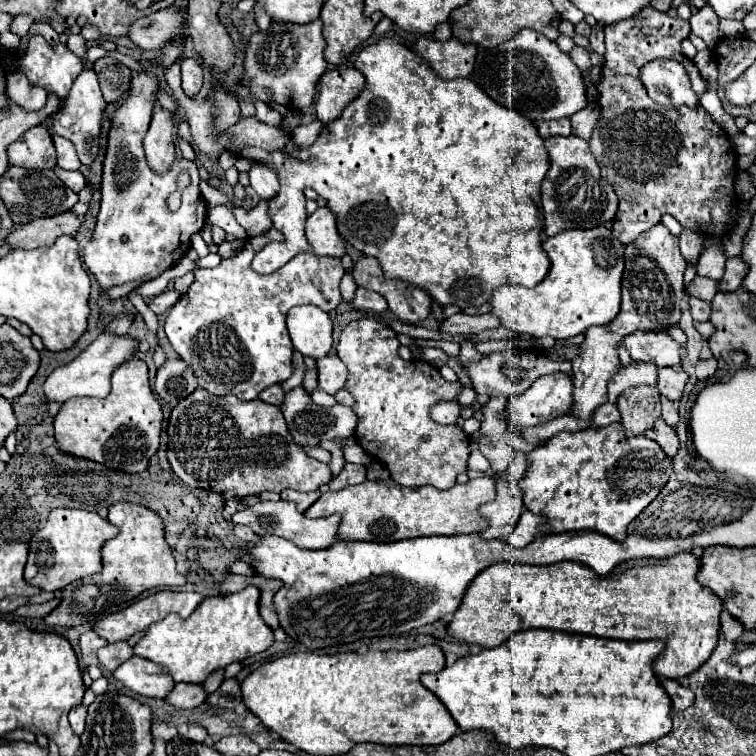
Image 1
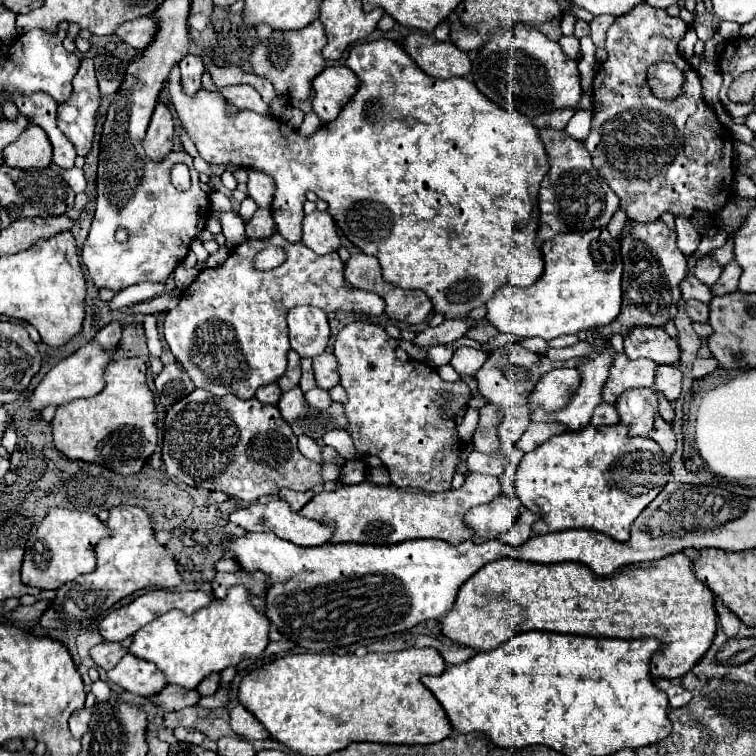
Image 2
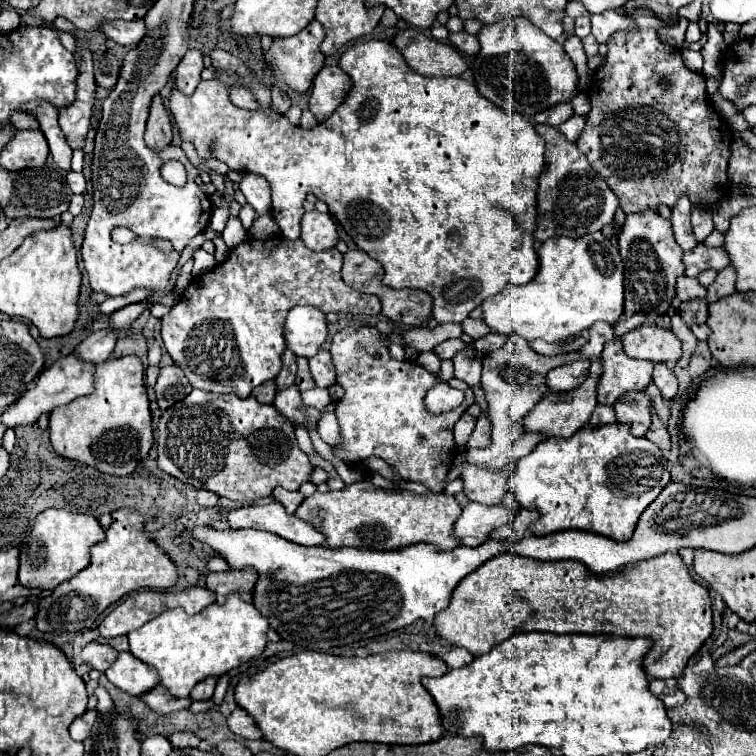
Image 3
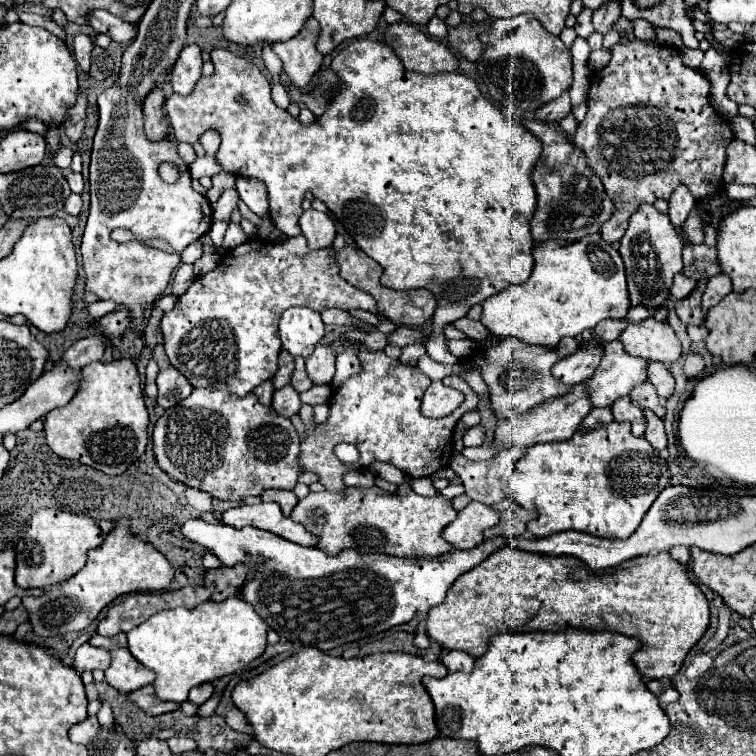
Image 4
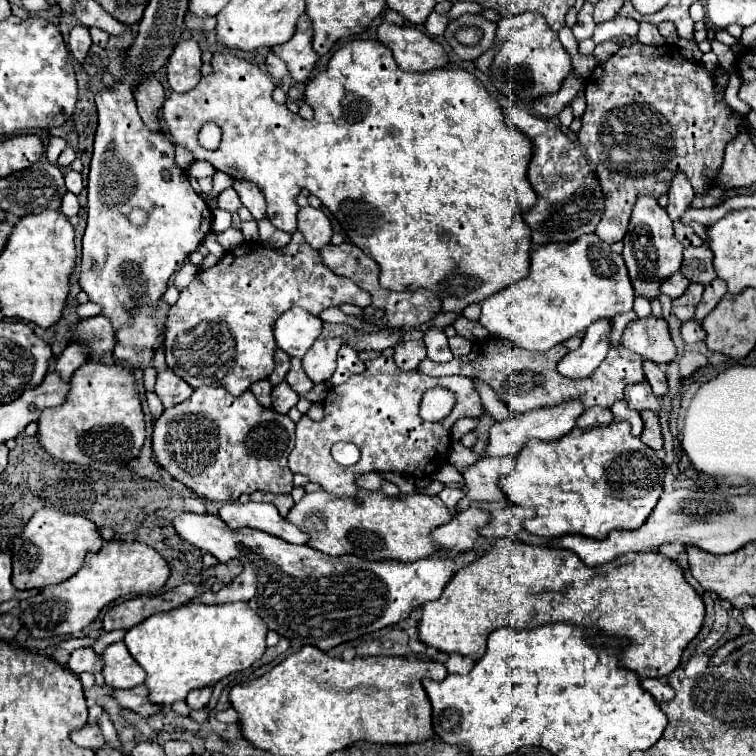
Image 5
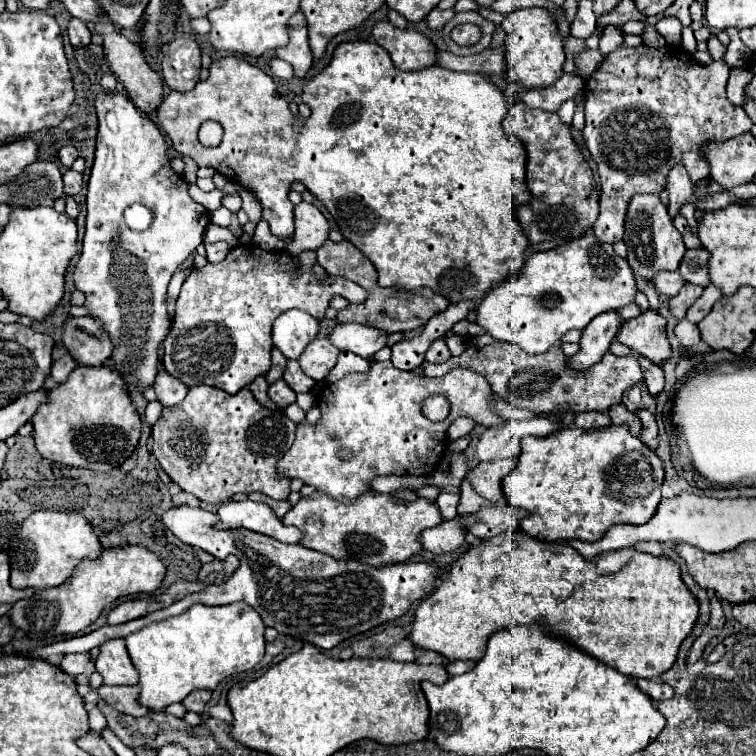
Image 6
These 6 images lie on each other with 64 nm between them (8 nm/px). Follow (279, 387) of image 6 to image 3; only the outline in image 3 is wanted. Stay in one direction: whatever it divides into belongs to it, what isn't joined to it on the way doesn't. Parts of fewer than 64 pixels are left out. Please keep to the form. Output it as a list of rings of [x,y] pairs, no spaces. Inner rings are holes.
[[[290,386],[290,388],[280,390],[276,394],[276,398],[274,398],[274,408],[280,414],[284,414],[292,424],[304,424],[306,422],[306,416],[304,416],[306,406],[302,404],[300,390],[296,386]]]

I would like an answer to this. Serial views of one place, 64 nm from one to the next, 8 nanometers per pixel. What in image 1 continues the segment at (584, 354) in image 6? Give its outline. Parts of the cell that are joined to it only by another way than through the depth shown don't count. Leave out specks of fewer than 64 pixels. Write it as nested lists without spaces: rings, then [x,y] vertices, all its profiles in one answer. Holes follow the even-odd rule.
[[[566,372],[540,376],[520,398],[508,402],[506,420],[528,428],[564,416],[572,406],[572,390],[574,380]]]

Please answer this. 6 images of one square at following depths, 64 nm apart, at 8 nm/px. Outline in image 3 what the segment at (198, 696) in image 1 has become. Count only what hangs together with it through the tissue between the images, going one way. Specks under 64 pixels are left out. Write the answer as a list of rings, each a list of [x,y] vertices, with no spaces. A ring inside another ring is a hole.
[[[154,686],[152,690],[140,694],[140,700],[152,710],[152,712],[158,712],[158,714],[170,714],[170,712],[176,712],[176,710],[182,710],[182,708],[188,708],[190,706],[190,698],[168,698],[168,694],[164,694],[164,686]]]

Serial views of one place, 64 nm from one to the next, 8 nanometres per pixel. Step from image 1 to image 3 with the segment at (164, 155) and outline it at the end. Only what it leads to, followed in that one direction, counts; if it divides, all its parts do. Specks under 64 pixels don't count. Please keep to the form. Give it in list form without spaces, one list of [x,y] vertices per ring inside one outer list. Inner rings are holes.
[[[156,94],[152,98],[152,104],[150,104],[150,114],[148,114],[148,122],[146,122],[146,142],[154,150],[164,148],[172,142],[170,116],[164,108],[164,102],[162,102],[160,94]]]

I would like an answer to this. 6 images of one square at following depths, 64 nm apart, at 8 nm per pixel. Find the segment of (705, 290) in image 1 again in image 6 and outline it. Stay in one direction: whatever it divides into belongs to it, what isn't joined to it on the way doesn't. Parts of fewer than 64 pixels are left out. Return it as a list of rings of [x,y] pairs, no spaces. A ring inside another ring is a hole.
[[[676,270],[672,272],[658,272],[652,278],[656,290],[660,294],[666,294],[668,298],[672,298],[676,292],[680,292],[680,286],[684,286],[684,278],[680,278],[680,274]]]

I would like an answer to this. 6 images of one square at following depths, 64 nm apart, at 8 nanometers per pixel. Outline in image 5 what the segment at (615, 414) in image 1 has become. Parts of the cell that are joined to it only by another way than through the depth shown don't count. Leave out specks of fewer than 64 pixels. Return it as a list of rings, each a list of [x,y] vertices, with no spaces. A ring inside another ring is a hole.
[[[592,408],[592,410],[586,410],[584,414],[580,414],[580,418],[576,420],[576,426],[592,428],[592,426],[610,424],[610,422],[612,422],[612,412],[608,408]]]

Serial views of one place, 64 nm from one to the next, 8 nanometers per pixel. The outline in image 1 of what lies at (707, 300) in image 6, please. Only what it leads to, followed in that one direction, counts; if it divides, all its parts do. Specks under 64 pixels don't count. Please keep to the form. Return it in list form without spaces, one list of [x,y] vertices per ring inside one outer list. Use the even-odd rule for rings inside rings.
[[[740,256],[736,258],[728,258],[726,262],[726,274],[720,280],[720,292],[732,292],[736,288],[740,288],[740,282],[744,278],[744,270],[748,270],[748,266],[744,266],[744,262],[740,262]]]

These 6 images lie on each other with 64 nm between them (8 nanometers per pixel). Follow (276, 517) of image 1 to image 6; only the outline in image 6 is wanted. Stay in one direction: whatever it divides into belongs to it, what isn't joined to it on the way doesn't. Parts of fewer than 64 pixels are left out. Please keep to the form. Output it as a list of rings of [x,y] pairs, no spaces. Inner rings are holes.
[[[224,502],[218,508],[220,520],[214,524],[214,528],[220,530],[234,530],[234,528],[246,528],[258,534],[266,534],[278,542],[286,544],[298,544],[302,534],[294,526],[284,526],[274,512],[266,504],[256,502]]]

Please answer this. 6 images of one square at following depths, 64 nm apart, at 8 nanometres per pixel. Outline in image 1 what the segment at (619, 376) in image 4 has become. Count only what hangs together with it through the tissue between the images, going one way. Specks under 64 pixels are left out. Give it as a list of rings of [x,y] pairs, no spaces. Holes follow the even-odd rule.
[[[636,362],[636,386],[640,384],[656,384],[658,368],[652,362]]]

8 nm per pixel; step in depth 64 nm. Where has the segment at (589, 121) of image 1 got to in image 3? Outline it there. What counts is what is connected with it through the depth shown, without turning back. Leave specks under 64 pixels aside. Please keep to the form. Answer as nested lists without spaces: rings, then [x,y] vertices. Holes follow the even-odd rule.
[[[572,116],[572,118],[568,118],[566,122],[564,122],[564,126],[560,126],[558,130],[570,140],[570,142],[576,142],[576,138],[578,138],[578,134],[580,134],[580,130],[584,128],[584,118],[582,116]]]

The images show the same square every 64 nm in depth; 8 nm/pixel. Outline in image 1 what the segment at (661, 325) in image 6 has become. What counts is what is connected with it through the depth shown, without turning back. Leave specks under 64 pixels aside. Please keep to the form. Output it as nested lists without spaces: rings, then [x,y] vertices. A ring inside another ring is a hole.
[[[636,330],[624,338],[632,360],[654,362],[658,368],[680,364],[680,344],[666,332],[642,332]]]

